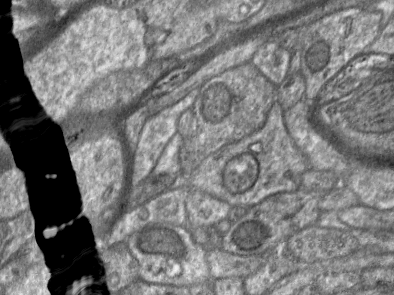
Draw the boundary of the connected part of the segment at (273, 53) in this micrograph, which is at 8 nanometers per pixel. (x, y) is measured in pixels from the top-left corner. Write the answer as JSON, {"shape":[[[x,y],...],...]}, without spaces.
{"shape":[[[268,40],[258,48],[250,63],[277,87],[288,75],[290,59],[290,50],[280,47],[276,40]]]}

